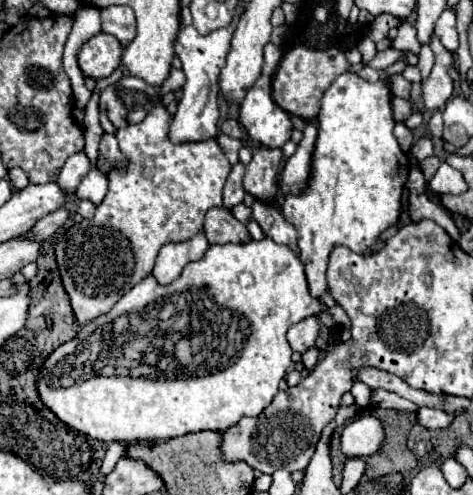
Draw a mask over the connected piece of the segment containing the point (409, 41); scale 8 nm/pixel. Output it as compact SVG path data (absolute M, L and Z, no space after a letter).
M402 23L398 37L392 39L392 47L400 49L400 51L412 51L418 53L420 51L420 43L416 39L416 29L410 23Z

